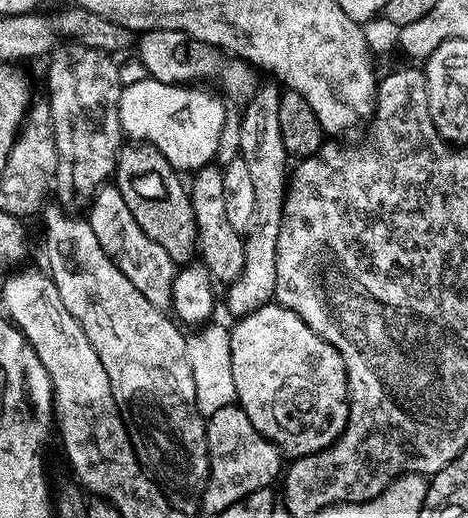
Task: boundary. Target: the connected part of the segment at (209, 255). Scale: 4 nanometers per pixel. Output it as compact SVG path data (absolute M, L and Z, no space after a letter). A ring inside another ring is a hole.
M210 164L192 175L193 186L188 191L193 202L195 224L197 225L196 253L209 273L218 283L228 284L237 279L243 272L243 252L245 244L240 233L231 226L226 215L226 205L223 204L223 174L216 165Z

